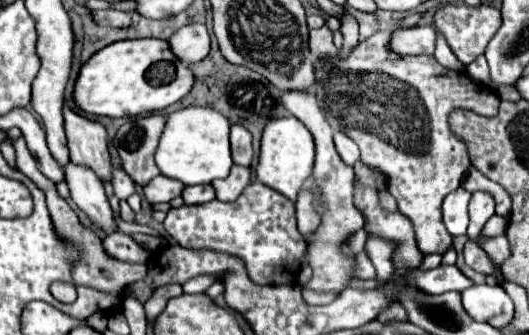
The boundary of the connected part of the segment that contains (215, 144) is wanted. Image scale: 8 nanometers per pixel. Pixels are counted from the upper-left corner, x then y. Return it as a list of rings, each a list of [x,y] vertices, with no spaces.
[[[185,107],[171,113],[167,117],[167,125],[155,153],[155,163],[161,175],[179,179],[185,185],[201,185],[215,179],[225,179],[233,165],[229,149],[229,129],[229,119],[225,119],[225,115],[221,115],[213,107]]]

